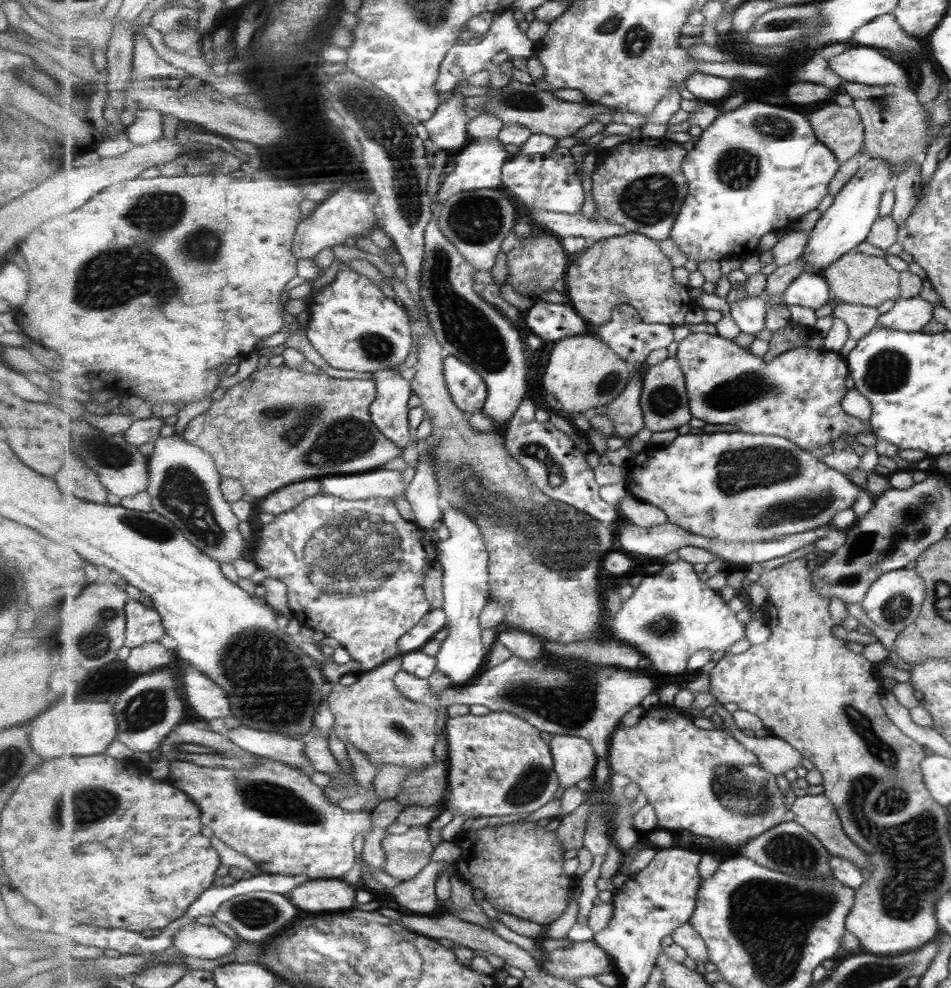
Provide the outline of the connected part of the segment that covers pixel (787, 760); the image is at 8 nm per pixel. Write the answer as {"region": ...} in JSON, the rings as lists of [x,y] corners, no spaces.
{"region":[[[739,728],[727,732],[735,740],[739,740],[747,750],[751,750],[759,758],[761,767],[773,776],[779,777],[793,768],[802,766],[802,753],[783,739],[773,738],[770,734],[762,738],[749,738]]]}

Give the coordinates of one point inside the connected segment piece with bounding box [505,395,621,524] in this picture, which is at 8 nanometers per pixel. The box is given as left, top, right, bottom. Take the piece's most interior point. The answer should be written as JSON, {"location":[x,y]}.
{"location":[553,461]}

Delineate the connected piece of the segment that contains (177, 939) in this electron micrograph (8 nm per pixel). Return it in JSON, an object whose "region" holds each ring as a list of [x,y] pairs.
{"region":[[[191,921],[182,926],[174,936],[174,946],[187,957],[217,960],[229,956],[239,944],[225,936],[214,925]]]}

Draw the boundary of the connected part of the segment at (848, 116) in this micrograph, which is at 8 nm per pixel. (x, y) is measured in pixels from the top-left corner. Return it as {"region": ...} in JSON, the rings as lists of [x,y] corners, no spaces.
{"region":[[[832,102],[820,109],[813,108],[809,119],[818,139],[834,151],[839,166],[848,163],[864,148],[866,126],[853,104],[843,107]]]}

